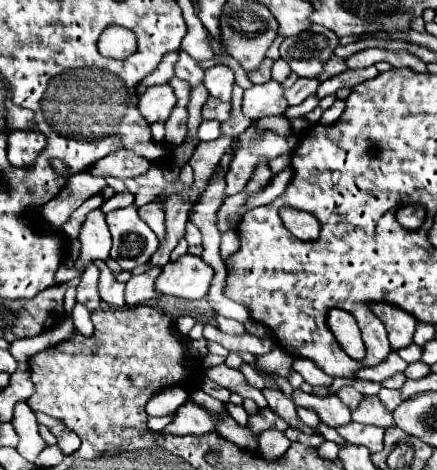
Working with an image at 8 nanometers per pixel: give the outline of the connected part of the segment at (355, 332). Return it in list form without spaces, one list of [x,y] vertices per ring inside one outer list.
[[[331,310],[327,316],[327,324],[329,324],[329,330],[333,330],[335,340],[341,344],[343,352],[347,352],[347,356],[351,356],[355,360],[361,360],[365,356],[361,332],[357,328],[355,318],[349,312]]]

